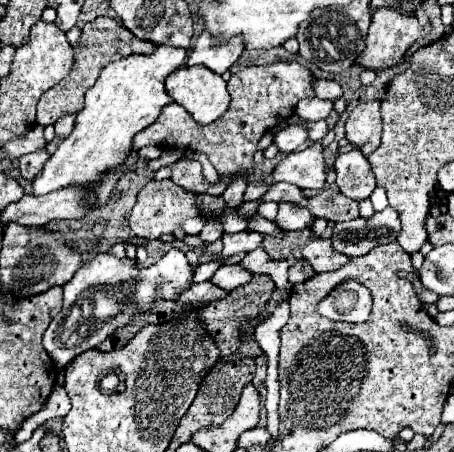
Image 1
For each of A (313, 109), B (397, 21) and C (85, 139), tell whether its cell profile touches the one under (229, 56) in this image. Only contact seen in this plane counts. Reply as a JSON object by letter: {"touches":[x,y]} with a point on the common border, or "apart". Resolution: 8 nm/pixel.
{"A":"apart","B":"apart","C":{"touches":[186,57]}}

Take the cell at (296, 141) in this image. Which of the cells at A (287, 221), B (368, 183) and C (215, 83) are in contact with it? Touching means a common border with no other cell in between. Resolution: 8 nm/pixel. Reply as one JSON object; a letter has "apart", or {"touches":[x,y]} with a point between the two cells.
{"A":"apart","B":"apart","C":"apart"}

